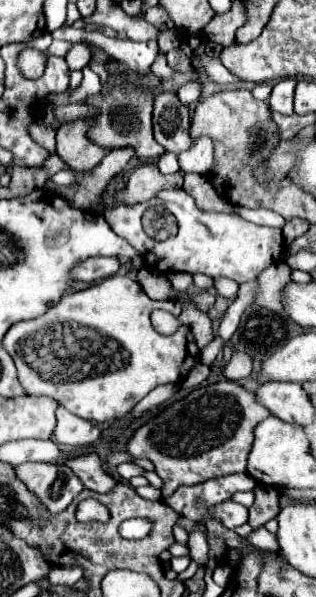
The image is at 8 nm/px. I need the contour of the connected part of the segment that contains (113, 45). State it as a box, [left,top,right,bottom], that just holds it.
[93,32,157,76]

